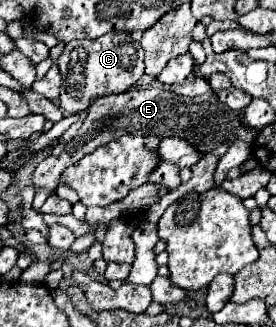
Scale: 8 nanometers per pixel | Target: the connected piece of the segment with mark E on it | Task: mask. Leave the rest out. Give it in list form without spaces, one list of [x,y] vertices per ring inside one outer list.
[[[150,87],[150,89],[130,89],[120,95],[104,95],[96,99],[90,109],[88,117],[84,119],[82,127],[74,135],[74,139],[64,147],[64,151],[54,157],[46,157],[34,171],[32,185],[36,189],[56,189],[60,183],[60,175],[72,165],[78,163],[84,155],[96,151],[98,147],[110,143],[112,139],[120,139],[122,135],[158,135],[158,137],[186,137],[190,145],[194,145],[202,153],[214,153],[216,157],[222,157],[228,147],[236,141],[248,141],[252,143],[256,137],[256,131],[244,129],[240,123],[240,117],[236,111],[230,111],[220,103],[216,93],[208,91],[208,95],[200,97],[184,97],[176,95],[172,91]]]

